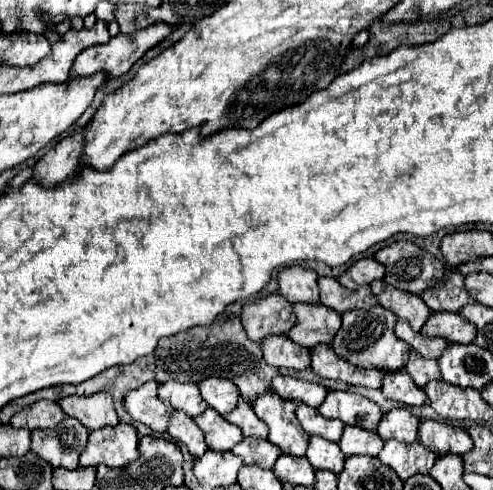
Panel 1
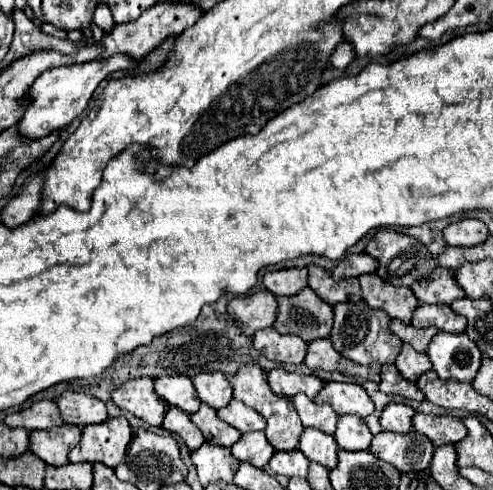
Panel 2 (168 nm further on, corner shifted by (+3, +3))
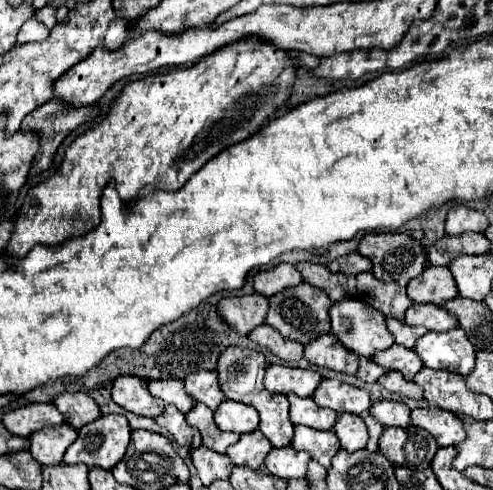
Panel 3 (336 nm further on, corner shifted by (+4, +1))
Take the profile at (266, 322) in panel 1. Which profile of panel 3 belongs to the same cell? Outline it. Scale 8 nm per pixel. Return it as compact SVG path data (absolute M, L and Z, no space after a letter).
M259 293L247 297L225 297L217 305L217 311L225 319L225 323L241 335L249 335L255 327L263 325L267 309L269 299Z

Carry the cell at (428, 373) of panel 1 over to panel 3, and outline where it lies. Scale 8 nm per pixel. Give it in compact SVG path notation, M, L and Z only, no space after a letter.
M393 343L385 351L379 351L373 357L373 361L383 365L385 369L397 369L397 371L401 371L403 377L409 379L409 381L415 377L415 373L419 373L423 369L423 361L421 361L421 357L413 349L401 347L397 343Z

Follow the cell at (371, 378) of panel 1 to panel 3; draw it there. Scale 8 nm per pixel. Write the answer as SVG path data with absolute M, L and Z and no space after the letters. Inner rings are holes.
M321 335L309 345L305 345L305 359L317 367L327 367L345 375L357 375L361 369L361 377L371 377L369 383L375 383L387 371L371 359L361 359L359 355L347 351L335 335ZM369 371L373 375L369 375Z

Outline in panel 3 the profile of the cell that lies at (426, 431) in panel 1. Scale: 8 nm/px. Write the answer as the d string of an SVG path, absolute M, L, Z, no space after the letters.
M429 407L429 409L413 409L411 411L411 423L415 427L427 429L439 447L447 445L459 445L465 439L465 429L463 421L449 411L443 411L439 407Z

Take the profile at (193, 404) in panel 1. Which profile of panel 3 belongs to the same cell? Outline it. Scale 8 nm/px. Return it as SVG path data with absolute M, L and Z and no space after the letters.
M165 379L165 381L149 381L149 391L153 397L161 399L163 403L175 405L181 413L189 413L195 405L193 397L187 395L185 385L181 379Z

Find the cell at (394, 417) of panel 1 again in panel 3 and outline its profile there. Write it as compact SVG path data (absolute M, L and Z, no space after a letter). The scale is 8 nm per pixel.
M379 401L373 403L371 415L383 427L407 427L409 425L411 409L399 401Z

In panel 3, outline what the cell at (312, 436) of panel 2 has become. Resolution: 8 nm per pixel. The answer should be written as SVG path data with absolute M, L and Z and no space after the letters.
M297 425L291 447L297 451L307 451L311 459L329 469L333 455L339 451L339 439L333 431L317 431L305 425Z

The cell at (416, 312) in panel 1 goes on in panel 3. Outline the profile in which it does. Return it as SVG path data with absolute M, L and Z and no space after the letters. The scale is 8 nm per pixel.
M371 273L357 275L357 289L363 301L373 305L385 317L395 317L397 321L403 321L405 311L413 305L413 301L407 297L405 287L401 287L399 283L383 283Z

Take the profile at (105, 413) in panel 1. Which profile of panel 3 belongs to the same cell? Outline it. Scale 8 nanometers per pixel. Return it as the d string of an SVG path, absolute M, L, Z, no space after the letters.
M63 393L59 397L55 397L55 405L59 401L59 411L65 417L65 423L69 423L69 427L79 429L83 425L87 425L89 421L95 421L101 417L99 405L83 393Z

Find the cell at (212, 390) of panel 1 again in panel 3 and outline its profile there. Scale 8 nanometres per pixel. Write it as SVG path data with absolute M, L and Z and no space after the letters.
M197 371L197 373L187 375L185 377L185 389L189 391L189 395L195 401L205 403L211 411L215 411L219 407L219 403L225 401L225 393L217 385L217 373L215 371Z

